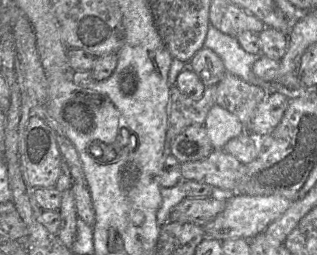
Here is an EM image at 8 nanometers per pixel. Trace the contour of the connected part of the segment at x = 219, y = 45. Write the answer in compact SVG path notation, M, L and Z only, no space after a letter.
M210 24L204 47L214 51L221 58L227 73L252 85L264 87L269 92L276 88L275 84L269 84L256 77L252 70L257 60L267 56L263 53L250 54L245 52L236 37L224 34Z

